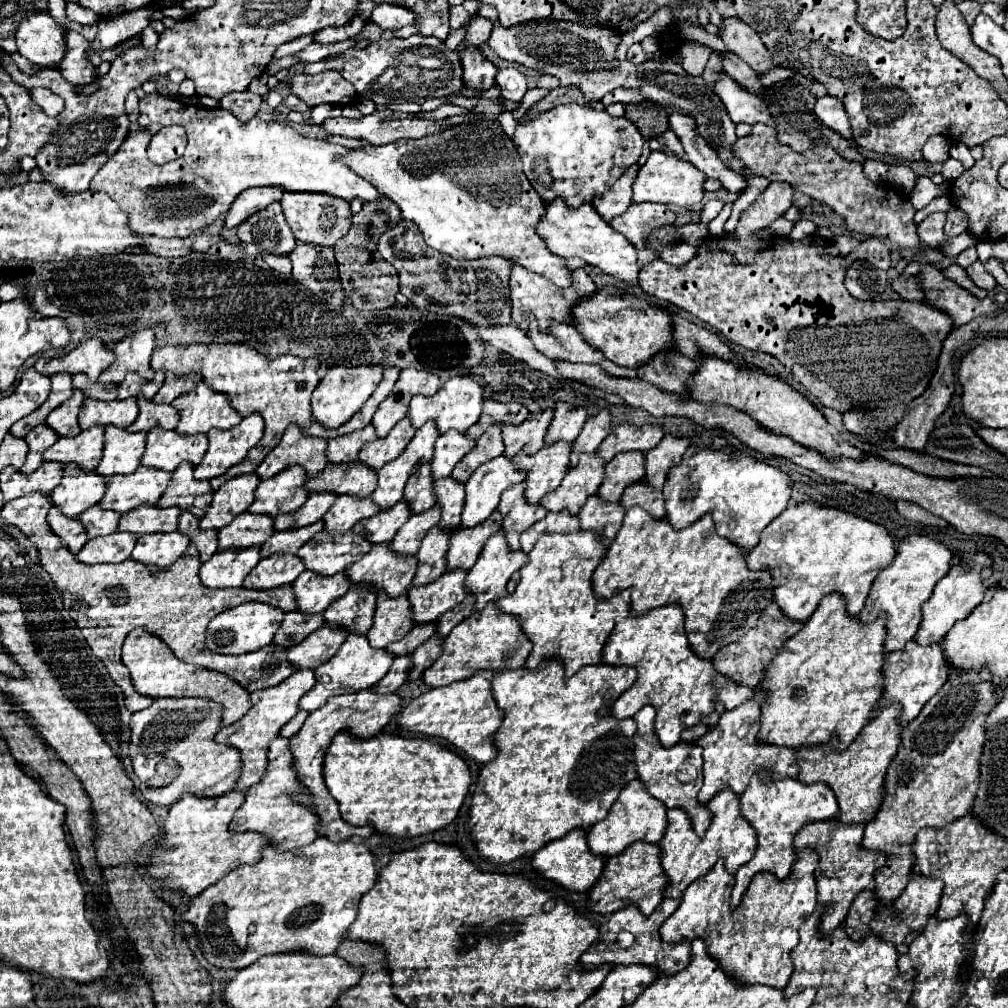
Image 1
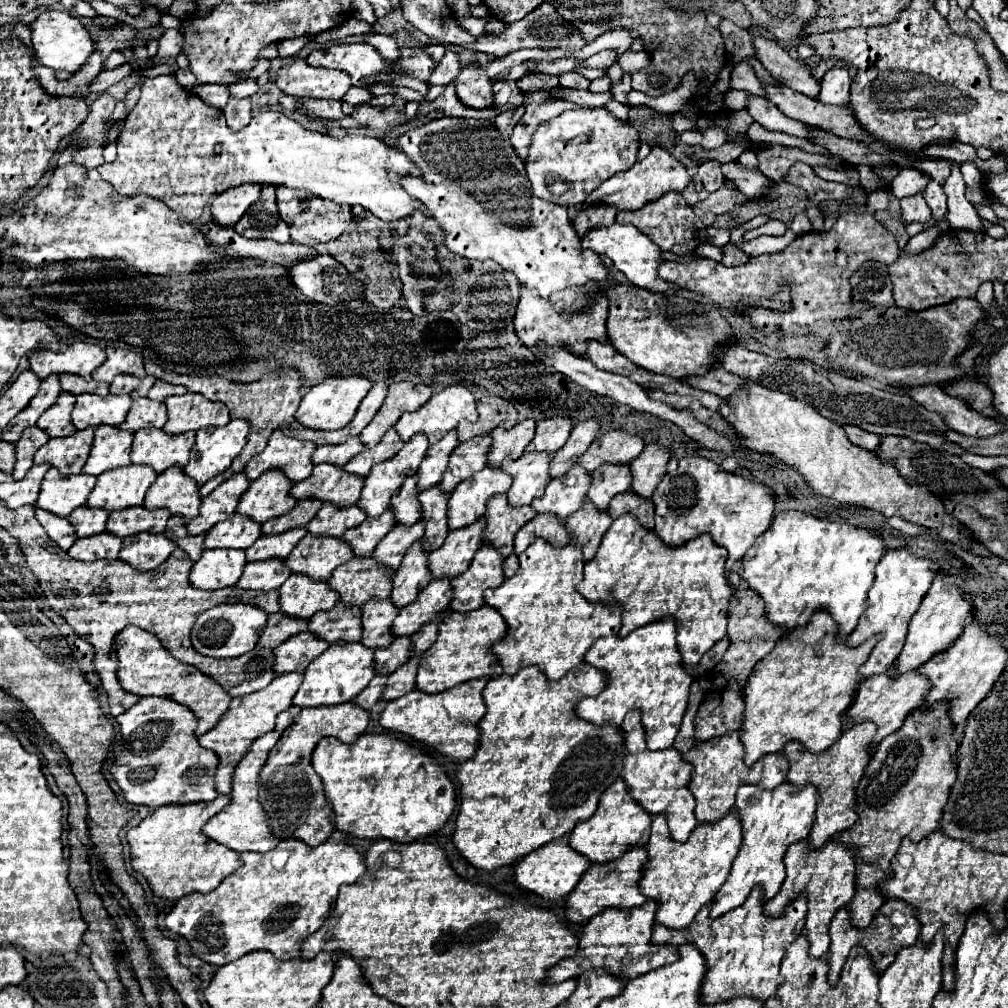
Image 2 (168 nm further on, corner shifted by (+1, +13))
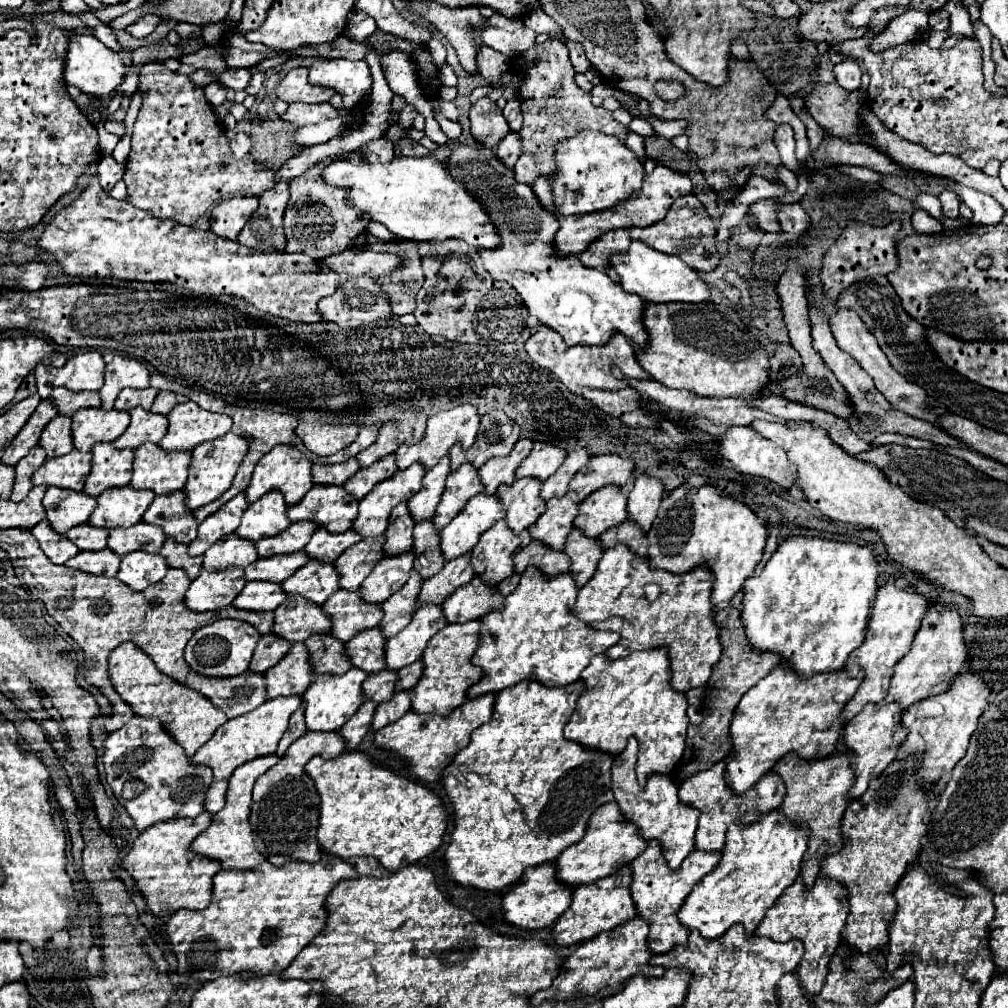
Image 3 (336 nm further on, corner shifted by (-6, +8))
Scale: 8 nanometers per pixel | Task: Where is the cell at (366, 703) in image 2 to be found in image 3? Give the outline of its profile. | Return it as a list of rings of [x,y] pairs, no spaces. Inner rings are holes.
[[[364,701],[364,705],[356,711],[354,717],[350,717],[350,721],[346,721],[346,725],[342,725],[340,735],[346,739],[346,749],[356,749],[358,743],[362,741],[362,737],[368,733],[368,729],[372,727],[372,717],[376,713],[378,703],[374,701]]]

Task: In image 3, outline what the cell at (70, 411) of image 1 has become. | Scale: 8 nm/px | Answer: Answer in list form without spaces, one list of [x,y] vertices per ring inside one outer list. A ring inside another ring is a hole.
[[[56,415],[42,431],[40,435],[40,445],[46,449],[48,457],[58,457],[58,455],[66,455],[74,449],[74,441],[72,441],[72,419],[70,417],[62,417]]]

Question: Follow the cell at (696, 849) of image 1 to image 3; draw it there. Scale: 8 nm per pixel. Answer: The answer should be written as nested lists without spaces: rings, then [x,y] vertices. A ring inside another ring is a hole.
[[[650,841],[648,849],[636,857],[632,861],[632,899],[636,903],[638,915],[644,917],[646,921],[650,921],[650,935],[648,935],[648,947],[652,953],[666,953],[670,951],[674,945],[684,945],[688,941],[688,929],[678,921],[678,909],[684,905],[686,897],[690,895],[690,891],[694,889],[694,885],[708,873],[712,873],[712,869],[718,867],[720,863],[720,851],[698,851],[694,849],[684,863],[680,865],[680,869],[670,869],[662,857],[662,847],[658,845],[658,841]]]

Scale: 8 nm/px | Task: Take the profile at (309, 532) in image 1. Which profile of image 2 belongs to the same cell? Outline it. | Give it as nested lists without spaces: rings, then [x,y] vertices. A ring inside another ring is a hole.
[[[297,528],[295,532],[283,532],[283,536],[261,536],[251,548],[247,548],[245,552],[247,562],[271,560],[271,558],[285,560],[305,534],[307,534],[305,528]]]

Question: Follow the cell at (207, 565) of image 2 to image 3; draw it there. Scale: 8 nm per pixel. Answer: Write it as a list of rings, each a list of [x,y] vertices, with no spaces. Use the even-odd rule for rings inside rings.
[[[224,569],[224,571],[206,571],[190,583],[186,593],[186,605],[194,611],[212,611],[228,607],[236,595],[244,589],[244,569]]]

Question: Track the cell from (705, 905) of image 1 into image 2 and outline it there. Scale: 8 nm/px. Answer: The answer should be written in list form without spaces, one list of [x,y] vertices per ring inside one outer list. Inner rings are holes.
[[[759,888],[749,894],[747,902],[721,918],[709,920],[707,914],[697,914],[695,920],[685,930],[671,930],[657,924],[651,936],[651,944],[693,944],[705,956],[707,974],[703,978],[703,1002],[705,1004],[719,1004],[727,1002],[737,996],[749,996],[755,1000],[765,1002],[773,998],[779,988],[779,964],[783,960],[785,950],[791,942],[803,932],[805,926],[805,912],[807,902],[805,896],[799,896],[793,904],[787,906],[785,916],[781,918],[767,918],[763,916],[763,900]]]

